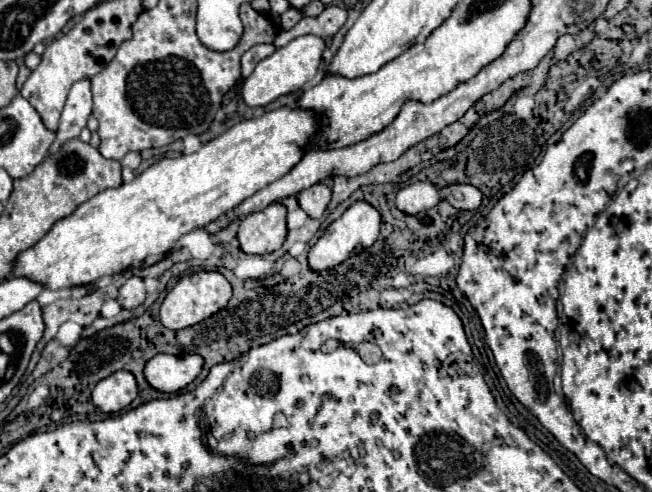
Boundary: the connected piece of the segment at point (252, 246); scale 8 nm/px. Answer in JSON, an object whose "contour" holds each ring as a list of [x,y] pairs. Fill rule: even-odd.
{"contour":[[[274,202],[242,218],[238,228],[240,248],[246,254],[270,254],[284,244],[286,232],[286,206]]]}

